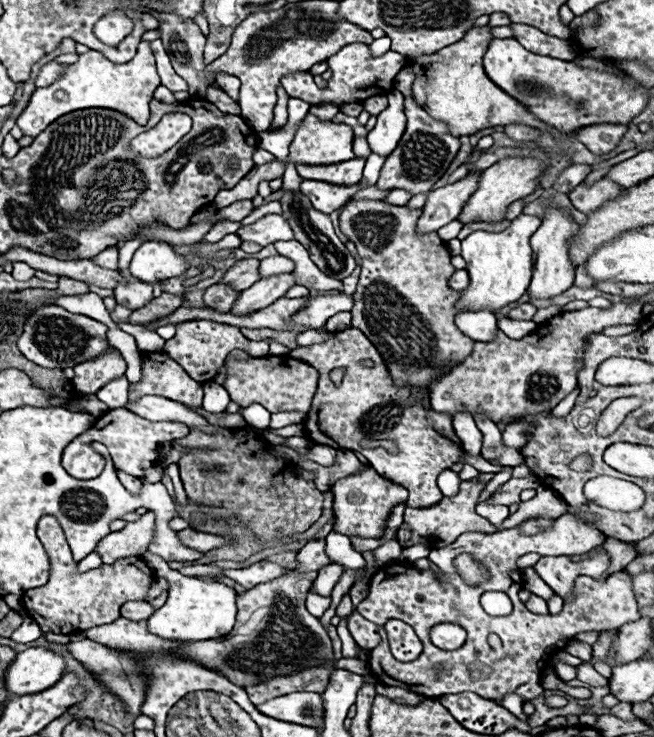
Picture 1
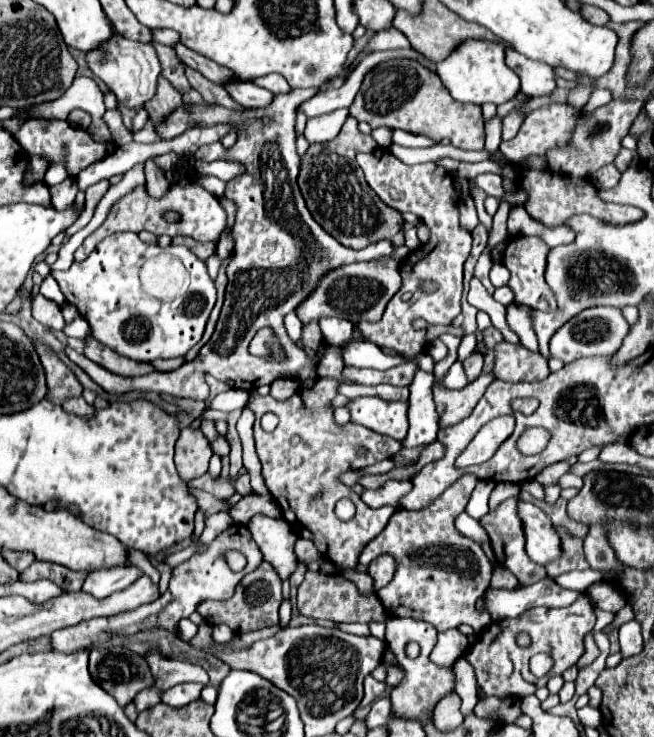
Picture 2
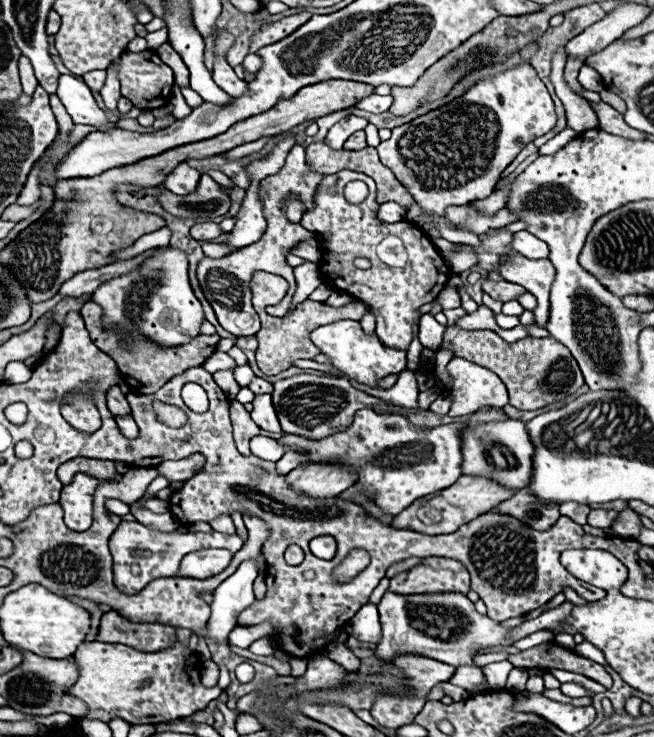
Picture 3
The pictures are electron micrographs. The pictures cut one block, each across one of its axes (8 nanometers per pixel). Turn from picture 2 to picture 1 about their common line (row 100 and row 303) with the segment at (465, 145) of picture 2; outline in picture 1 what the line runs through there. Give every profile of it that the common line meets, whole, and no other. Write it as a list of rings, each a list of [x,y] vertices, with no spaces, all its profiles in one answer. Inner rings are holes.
[[[348,200],[340,210],[340,230],[348,236],[350,242],[356,244],[360,254],[362,276],[358,280],[358,288],[352,294],[352,328],[364,332],[370,342],[380,350],[392,378],[398,384],[420,386],[428,392],[430,382],[446,368],[456,362],[462,362],[468,354],[472,354],[474,340],[466,338],[456,326],[454,316],[458,314],[458,300],[462,296],[460,290],[452,290],[448,280],[456,270],[450,264],[448,244],[440,240],[436,232],[418,234],[418,218],[422,208],[394,206],[384,200]]]

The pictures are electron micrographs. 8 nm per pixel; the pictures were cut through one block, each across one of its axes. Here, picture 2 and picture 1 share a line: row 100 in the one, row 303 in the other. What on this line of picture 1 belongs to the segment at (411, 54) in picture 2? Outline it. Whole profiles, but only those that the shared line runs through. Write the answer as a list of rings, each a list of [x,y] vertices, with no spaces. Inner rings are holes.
[[[316,294],[310,296],[306,306],[296,312],[290,322],[298,326],[306,326],[310,330],[318,330],[326,324],[330,316],[342,310],[352,310],[352,298],[344,294]]]

